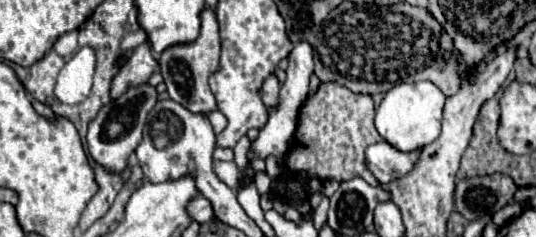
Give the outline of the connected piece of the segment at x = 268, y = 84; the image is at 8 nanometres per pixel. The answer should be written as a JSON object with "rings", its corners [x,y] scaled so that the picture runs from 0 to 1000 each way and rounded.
{"rings":[[[511,312],[504,329],[496,329],[496,346],[489,363],[489,422],[493,422],[500,464],[519,456],[519,430],[522,430],[522,354],[519,354]]]}

